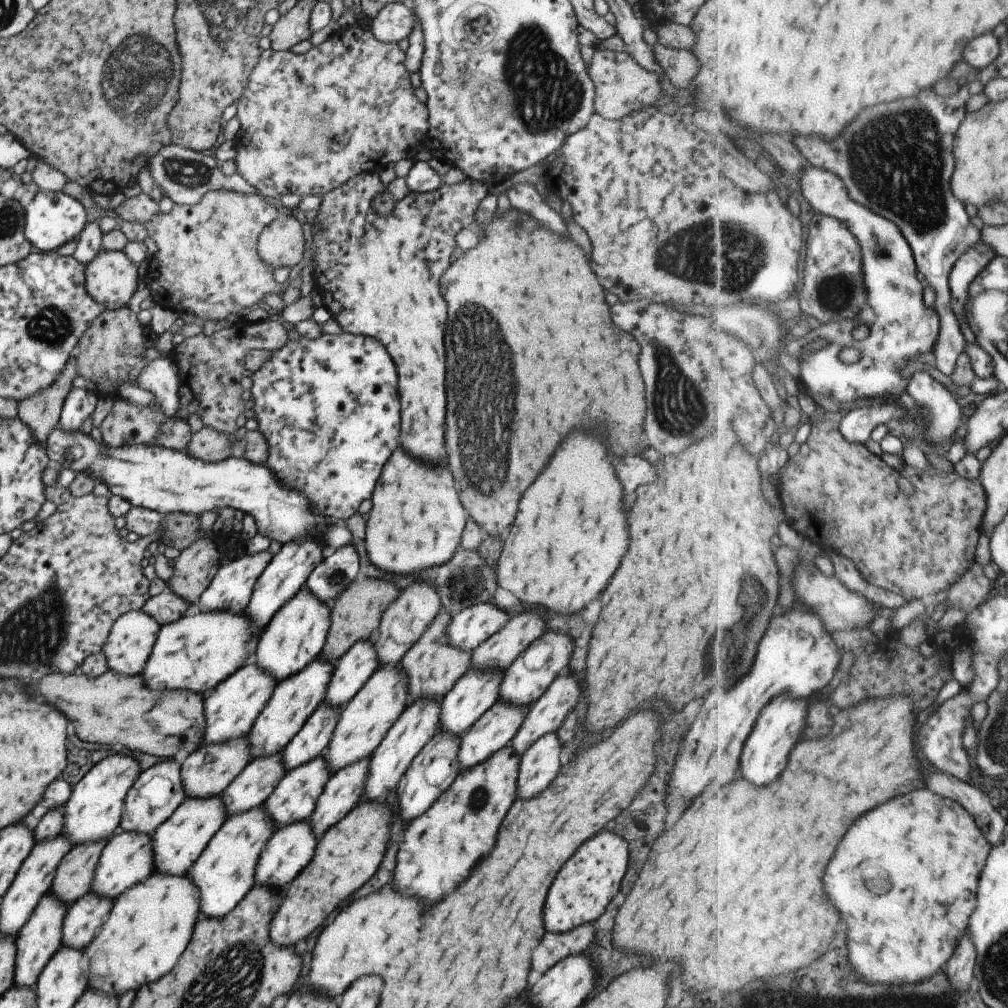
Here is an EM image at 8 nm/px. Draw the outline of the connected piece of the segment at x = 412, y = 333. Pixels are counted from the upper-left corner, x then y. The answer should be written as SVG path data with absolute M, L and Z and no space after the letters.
M361 172L353 178L349 178L344 184L338 188L327 192L321 197L321 204L317 208L317 216L311 225L311 240L313 241L313 288L317 294L321 296L321 303L325 309L332 309L330 318L332 318L342 332L353 334L355 336L369 336L373 340L377 340L383 348L391 361L393 362L396 370L397 383L398 383L398 396L400 401L400 436L398 447L403 452L421 460L429 460L429 462L443 462L445 458L445 450L443 450L443 416L445 416L445 392L443 392L443 372L445 372L445 352L443 352L443 330L445 330L445 302L439 294L439 276L449 267L449 258L456 248L455 235L457 232L465 227L468 227L473 220L473 212L479 206L479 202L486 196L486 186L479 181L464 179L458 184L442 184L439 188L435 188L432 192L425 192L417 194L417 192L407 192L401 200L395 203L391 212L387 216L378 216L371 204L374 198L383 193L383 186L378 178L377 173Z

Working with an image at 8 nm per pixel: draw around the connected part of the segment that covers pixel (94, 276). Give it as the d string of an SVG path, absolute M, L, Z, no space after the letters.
M100 250L84 266L85 291L105 310L123 308L139 282L136 267L122 251Z

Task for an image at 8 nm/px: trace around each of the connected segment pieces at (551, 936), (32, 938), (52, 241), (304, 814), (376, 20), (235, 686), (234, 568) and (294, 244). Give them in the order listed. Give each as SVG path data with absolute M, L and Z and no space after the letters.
M583 924L569 932L545 932L539 946L531 952L531 968L543 974L547 968L551 968L557 960L579 954L587 948L589 940L593 936L593 926Z
M47 893L39 898L29 920L21 926L15 940L15 960L13 960L13 986L33 988L45 964L49 962L61 945L61 922L67 907L61 900Z
M61 191L37 192L31 202L23 207L23 218L25 240L44 253L55 251L65 243L76 240L87 224L83 206Z
M315 756L313 760L309 760L309 762L286 772L263 802L263 810L271 818L274 830L307 819L313 812L313 806L315 806L315 802L317 802L319 794L323 791L329 776L327 764L325 764L322 756Z
M401 2L383 6L377 16L373 16L368 28L378 42L397 43L411 34L413 26L413 12L407 2Z
M250 660L242 668L233 672L232 676L225 678L211 691L204 694L202 700L203 738L197 748L209 746L209 744L223 744L227 740L235 740L241 736L246 737L259 712L271 697L275 686L275 680Z
M263 550L263 552L257 552L257 554L243 553L240 557L231 557L230 561L221 564L207 588L199 596L199 600L197 600L196 605L199 612L225 610L225 612L233 612L233 614L243 614L249 603L251 592L253 592L255 580L265 570L271 558L272 555L269 554L268 550Z
M281 213L261 230L256 243L259 260L272 271L281 266L295 266L301 260L304 248L299 222L293 216Z

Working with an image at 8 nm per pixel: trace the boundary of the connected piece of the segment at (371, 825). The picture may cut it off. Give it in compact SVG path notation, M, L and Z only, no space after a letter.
M361 800L317 839L311 860L282 893L281 904L268 931L273 944L289 948L297 940L307 938L331 912L335 912L375 874L387 850L391 824L391 812L385 803Z

